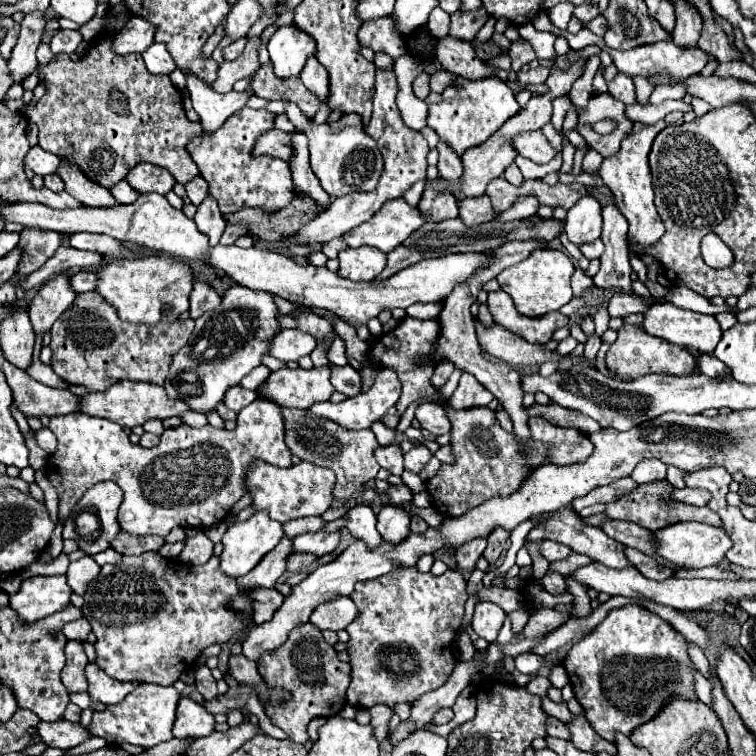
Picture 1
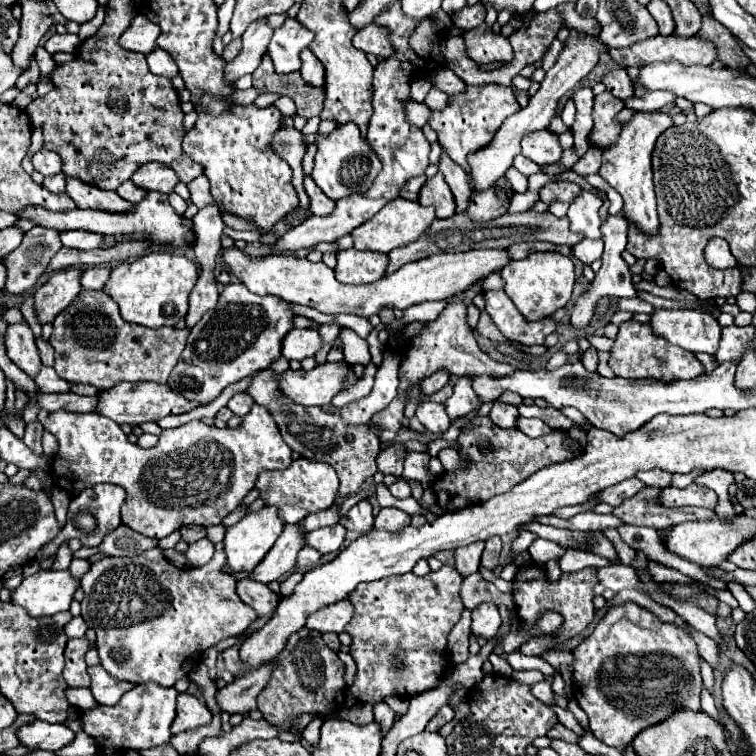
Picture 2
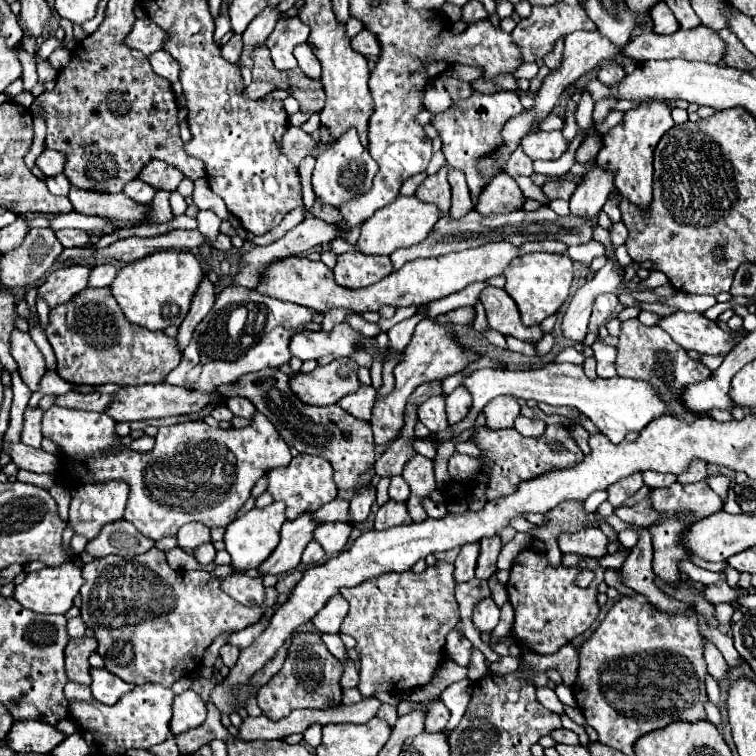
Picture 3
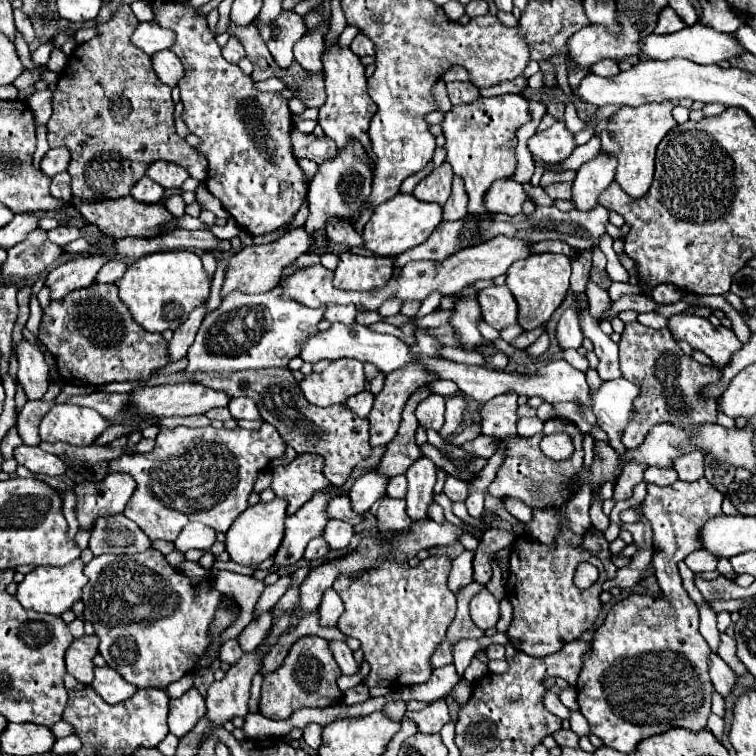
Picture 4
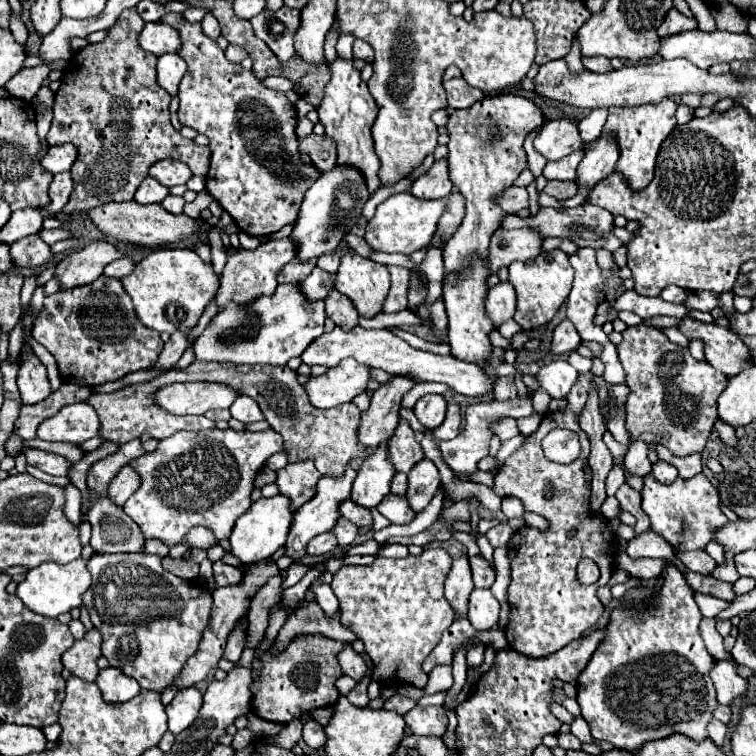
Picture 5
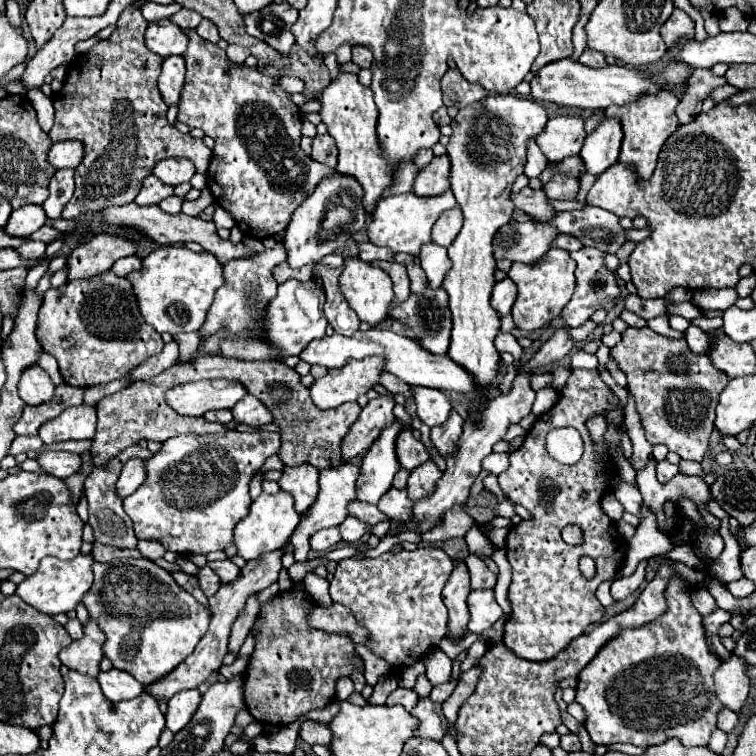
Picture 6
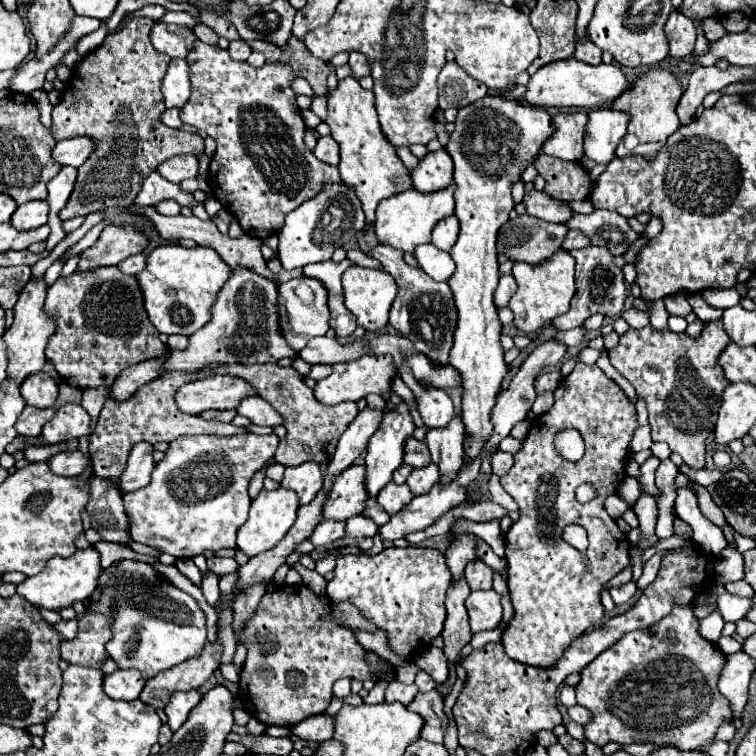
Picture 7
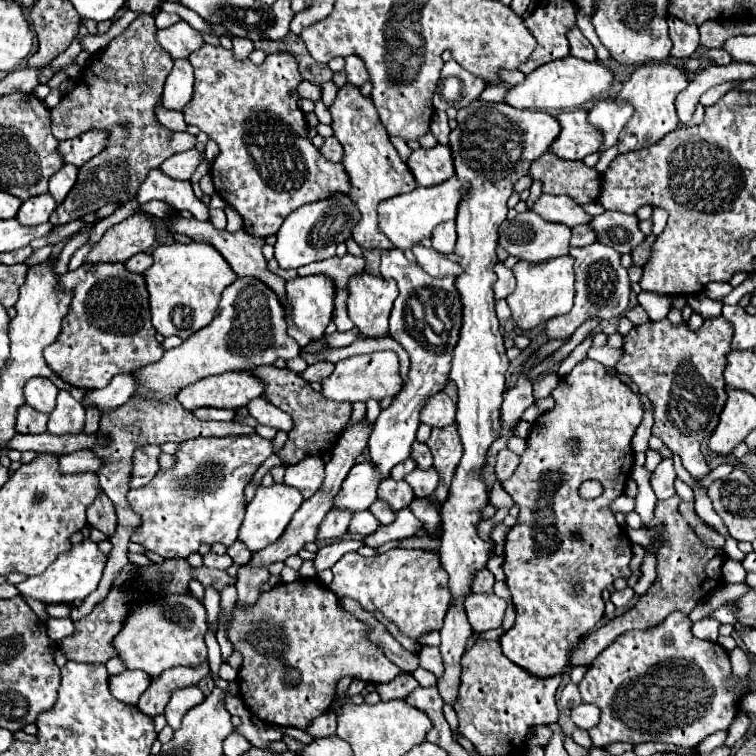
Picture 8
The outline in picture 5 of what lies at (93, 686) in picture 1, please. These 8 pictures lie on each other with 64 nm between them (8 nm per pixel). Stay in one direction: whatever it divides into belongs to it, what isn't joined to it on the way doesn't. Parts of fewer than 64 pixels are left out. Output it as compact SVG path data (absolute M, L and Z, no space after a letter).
M116 668L100 670L96 684L102 690L102 696L106 702L126 702L142 690L136 680L124 676L124 672L120 672Z

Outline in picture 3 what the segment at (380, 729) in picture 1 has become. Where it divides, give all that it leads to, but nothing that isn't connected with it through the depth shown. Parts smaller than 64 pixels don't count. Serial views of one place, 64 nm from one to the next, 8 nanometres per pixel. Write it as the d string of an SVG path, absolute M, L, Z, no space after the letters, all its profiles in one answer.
M382 704L378 716L380 716L382 720L388 720L388 724L394 726L396 720L398 720L398 710L396 710L396 706L392 706L392 704Z

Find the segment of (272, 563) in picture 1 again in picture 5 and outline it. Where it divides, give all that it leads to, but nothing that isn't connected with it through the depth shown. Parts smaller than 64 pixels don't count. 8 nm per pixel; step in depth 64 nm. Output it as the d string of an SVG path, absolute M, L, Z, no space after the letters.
M346 466L344 474L342 476L322 476L318 480L318 492L316 496L304 504L304 508L300 508L300 512L294 512L294 524L290 528L290 534L288 534L288 542L286 542L286 554L292 556L294 560L300 560L304 554L306 554L306 546L308 542L318 536L320 532L328 532L334 528L334 524L338 522L340 518L340 512L338 512L338 506L350 498L350 490L352 490L352 482L356 478L356 470Z

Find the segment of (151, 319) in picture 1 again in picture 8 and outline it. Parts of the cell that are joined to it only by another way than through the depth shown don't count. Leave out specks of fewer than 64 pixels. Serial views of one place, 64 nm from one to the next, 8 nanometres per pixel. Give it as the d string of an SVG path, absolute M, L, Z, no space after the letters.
M174 242L158 246L152 258L154 264L148 268L148 272L144 272L150 292L152 326L162 336L178 336L186 340L214 320L222 290L230 286L238 276L226 258L208 242Z

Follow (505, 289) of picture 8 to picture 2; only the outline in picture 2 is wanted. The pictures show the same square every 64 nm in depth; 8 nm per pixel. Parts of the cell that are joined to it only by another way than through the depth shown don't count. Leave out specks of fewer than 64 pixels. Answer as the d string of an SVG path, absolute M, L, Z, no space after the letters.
M488 290L482 294L486 300L486 312L506 340L516 340L520 344L544 344L544 338L560 326L560 322L552 322L550 318L526 322L504 290Z

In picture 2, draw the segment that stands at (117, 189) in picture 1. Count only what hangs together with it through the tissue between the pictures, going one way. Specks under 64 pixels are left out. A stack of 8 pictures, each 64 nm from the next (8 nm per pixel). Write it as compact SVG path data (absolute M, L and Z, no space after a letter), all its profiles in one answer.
M124 182L124 184L120 184L120 188L116 190L120 196L124 196L124 200L128 200L128 202L132 202L132 204L138 204L140 200L144 200L144 196L148 194L144 188L138 188L134 182Z

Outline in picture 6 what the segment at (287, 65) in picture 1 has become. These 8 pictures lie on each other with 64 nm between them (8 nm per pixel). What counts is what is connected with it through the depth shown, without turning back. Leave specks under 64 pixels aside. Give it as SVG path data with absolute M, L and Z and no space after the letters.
M272 2L262 10L244 14L244 30L248 36L254 36L266 44L270 44L272 48L276 48L278 52L288 54L292 44L294 44L294 36L290 32L292 24L296 22L298 10L292 8L288 2Z

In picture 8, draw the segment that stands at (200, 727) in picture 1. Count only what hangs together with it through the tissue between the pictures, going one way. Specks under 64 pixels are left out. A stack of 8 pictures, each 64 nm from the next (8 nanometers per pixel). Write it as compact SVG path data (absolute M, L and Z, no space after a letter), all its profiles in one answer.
M198 686L178 688L178 690L172 692L164 716L166 716L168 724L170 724L174 730L178 730L182 716L184 716L190 708L194 708L194 706L198 706L198 704L202 704L202 702L204 702L204 694L202 694L202 690L200 690Z

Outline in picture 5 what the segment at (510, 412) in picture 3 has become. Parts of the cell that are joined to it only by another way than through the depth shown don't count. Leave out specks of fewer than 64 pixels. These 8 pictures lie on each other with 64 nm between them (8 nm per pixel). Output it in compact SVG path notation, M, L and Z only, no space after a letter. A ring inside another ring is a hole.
M500 376L496 380L494 400L508 400L508 398L512 398L516 394L518 394L518 390L516 390L516 384L514 384L514 378L512 376ZM500 420L500 424L494 424L492 430L494 430L494 434L496 434L502 442L504 442L504 440L510 440L510 438L514 438L514 436L520 434L520 430L518 430L518 426L516 426L516 420Z

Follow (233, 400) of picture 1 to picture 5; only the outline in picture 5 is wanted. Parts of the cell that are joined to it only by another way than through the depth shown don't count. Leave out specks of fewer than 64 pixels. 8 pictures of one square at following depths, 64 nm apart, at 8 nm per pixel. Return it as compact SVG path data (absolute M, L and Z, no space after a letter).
M238 396L236 402L230 406L230 412L232 412L232 418L240 420L242 424L252 424L252 422L264 420L264 414L262 414L258 402L252 400L250 396Z

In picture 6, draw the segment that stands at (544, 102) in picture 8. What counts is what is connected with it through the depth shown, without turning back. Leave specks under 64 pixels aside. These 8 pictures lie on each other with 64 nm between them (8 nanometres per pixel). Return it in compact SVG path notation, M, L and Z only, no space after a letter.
M564 58L564 60L556 60L552 64L546 64L544 68L540 68L532 82L532 98L538 102L554 102L558 106L574 106L574 108L590 108L590 110L604 110L612 104L630 104L634 100L638 100L638 96L642 94L652 94L658 92L662 88L670 88L676 90L680 84L684 84L690 76L692 68L688 64L676 64L672 62L664 72L660 72L654 78L648 78L644 72L634 72L626 66L602 66L602 68L590 68L584 66L580 62L574 62L572 58Z

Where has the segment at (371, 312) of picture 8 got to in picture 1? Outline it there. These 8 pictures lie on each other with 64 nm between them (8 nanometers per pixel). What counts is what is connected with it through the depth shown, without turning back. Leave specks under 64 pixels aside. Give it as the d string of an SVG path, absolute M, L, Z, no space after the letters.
M364 246L364 248L346 248L338 254L340 278L352 282L372 282L386 266L386 254Z

